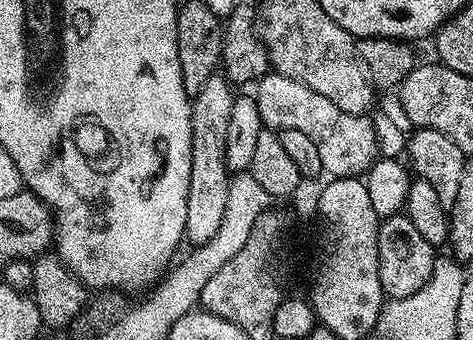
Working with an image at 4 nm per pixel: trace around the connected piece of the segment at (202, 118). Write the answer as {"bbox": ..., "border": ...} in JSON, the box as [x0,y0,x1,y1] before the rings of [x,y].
{"bbox":[185,74,234,246],"border":[[[215,74],[203,82],[203,90],[199,90],[199,94],[191,100],[191,186],[187,186],[185,240],[193,246],[211,242],[219,226],[223,226],[231,179],[229,167],[225,164],[225,138],[234,95],[234,89],[224,75]]]}

